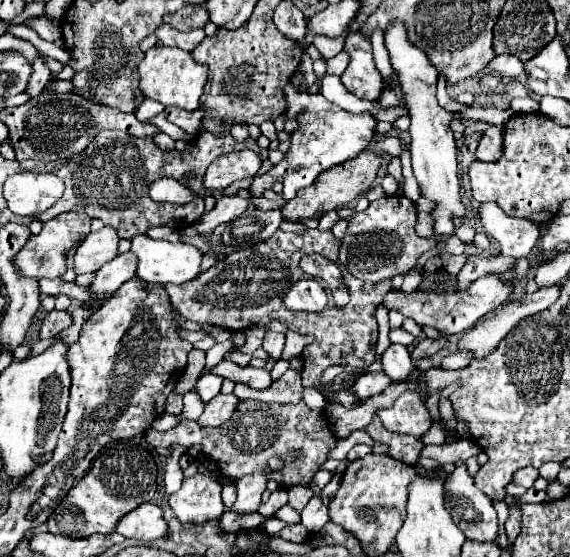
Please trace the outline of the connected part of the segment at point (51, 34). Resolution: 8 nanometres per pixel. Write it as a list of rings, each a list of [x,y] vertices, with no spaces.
[[[36,18],[32,22],[32,28],[38,32],[40,38],[44,38],[48,42],[58,42],[62,38],[62,28],[60,28],[60,22],[56,22],[56,20]]]

